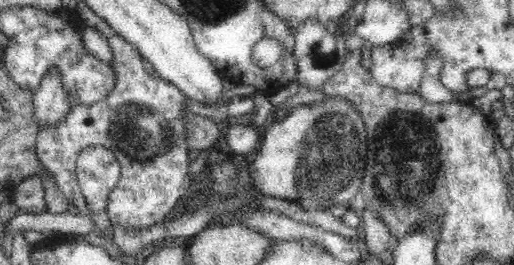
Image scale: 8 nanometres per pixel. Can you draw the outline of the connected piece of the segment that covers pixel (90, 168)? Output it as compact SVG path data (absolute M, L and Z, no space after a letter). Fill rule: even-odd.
M102 146L90 147L83 151L76 162L76 173L83 199L88 206L86 213L93 222L93 230L112 241L115 225L111 224L111 217L107 216L107 202L111 191L115 189L120 179L121 165L114 157L114 153Z

